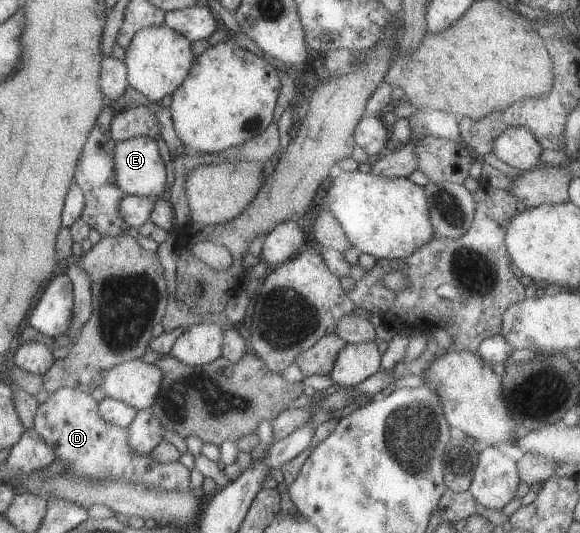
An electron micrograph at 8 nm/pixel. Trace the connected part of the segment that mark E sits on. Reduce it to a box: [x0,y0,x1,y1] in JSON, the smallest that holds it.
[113,136,166,198]

